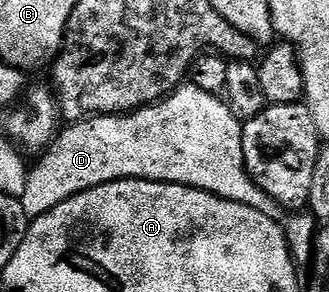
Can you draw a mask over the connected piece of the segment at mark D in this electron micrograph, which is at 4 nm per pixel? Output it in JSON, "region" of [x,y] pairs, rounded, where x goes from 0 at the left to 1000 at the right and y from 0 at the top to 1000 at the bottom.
{"region":[[[559,291],[538,308],[520,315],[502,339],[483,342],[477,353],[462,353],[453,366],[429,366],[416,380],[401,380],[383,394],[292,394],[271,408],[219,418],[213,428],[195,432],[170,462],[155,490],[155,500],[140,517],[116,534],[119,562],[91,575],[82,603],[82,630],[76,634],[76,661],[67,668],[67,688],[76,702],[76,729],[85,753],[109,750],[119,736],[149,729],[173,702],[185,702],[210,675],[222,675],[249,654],[283,647],[295,634],[319,634],[340,627],[359,613],[450,613],[468,627],[547,627],[565,640],[596,640],[614,654],[632,654],[650,668],[666,668],[678,682],[693,682],[711,695],[742,695],[769,716],[781,716],[793,729],[805,729],[824,750],[848,750],[854,736],[854,712],[848,695],[830,675],[809,668],[778,627],[763,613],[763,596],[751,586],[751,568],[739,548],[739,421],[729,397],[717,394],[702,377],[699,363],[669,329],[638,325],[623,318],[611,301],[590,291]]]}

